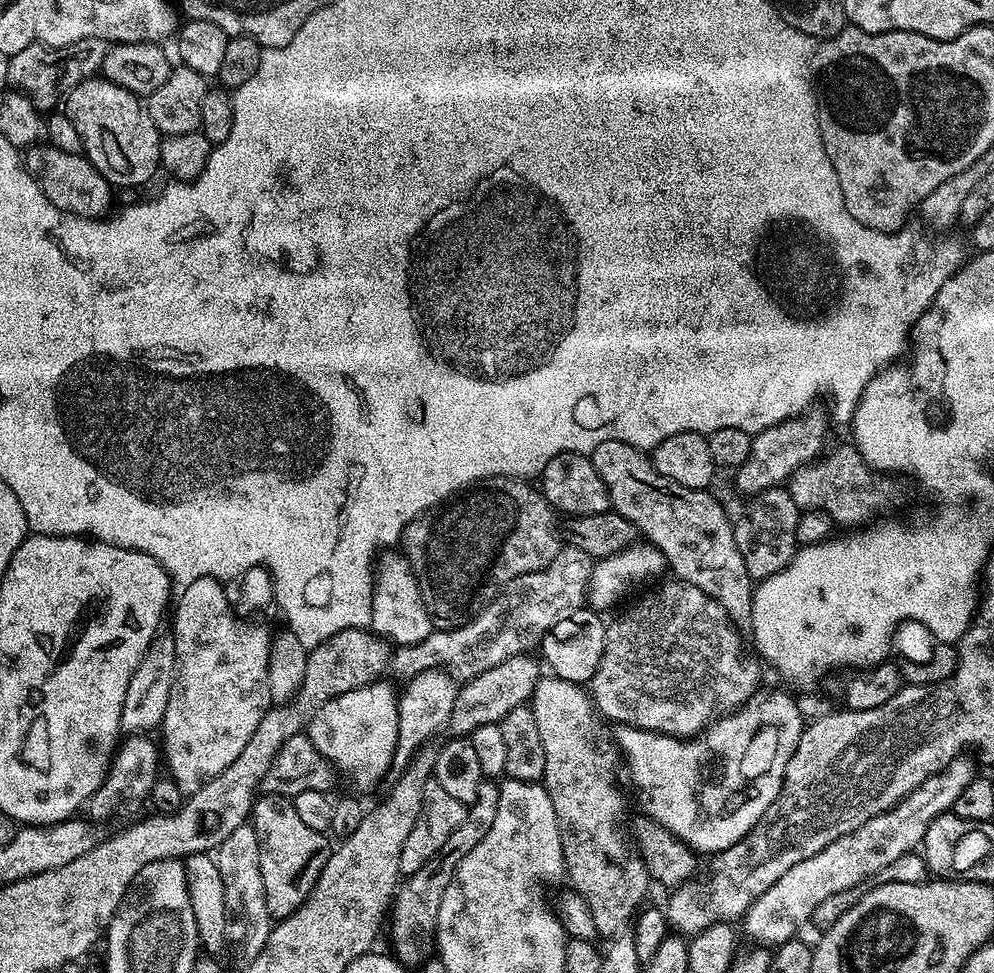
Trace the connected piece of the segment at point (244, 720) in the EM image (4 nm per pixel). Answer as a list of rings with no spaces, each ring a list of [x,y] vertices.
[[[212,576],[206,578],[195,579],[194,582],[183,587],[184,592],[174,604],[174,612],[176,608],[176,617],[172,620],[172,628],[170,632],[174,638],[174,650],[176,651],[176,677],[174,678],[174,686],[170,690],[170,702],[166,702],[166,714],[164,715],[164,723],[162,725],[162,733],[164,732],[164,744],[162,740],[162,760],[166,765],[166,772],[173,782],[179,786],[185,795],[192,795],[202,788],[210,779],[217,777],[218,774],[226,770],[235,758],[246,748],[250,737],[257,730],[259,722],[272,706],[269,686],[269,646],[271,644],[271,631],[267,631],[264,627],[251,622],[236,615],[232,605],[228,600],[227,589],[223,583],[214,579]]]

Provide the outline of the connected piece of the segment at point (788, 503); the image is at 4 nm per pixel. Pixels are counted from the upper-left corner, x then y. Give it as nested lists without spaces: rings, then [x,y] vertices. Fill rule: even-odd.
[[[784,486],[767,488],[751,497],[747,504],[744,512],[733,521],[734,536],[747,572],[759,582],[784,569],[792,561],[799,547],[796,526],[802,512]]]

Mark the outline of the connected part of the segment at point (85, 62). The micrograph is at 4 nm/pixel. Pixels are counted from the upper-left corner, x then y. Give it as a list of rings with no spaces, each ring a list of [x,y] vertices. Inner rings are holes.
[[[86,38],[61,48],[31,44],[26,46],[26,50],[18,50],[18,54],[7,57],[8,80],[12,83],[9,85],[15,91],[25,92],[36,108],[55,109],[74,86],[78,86],[83,80],[92,79],[103,69],[109,47],[108,41],[102,38]]]

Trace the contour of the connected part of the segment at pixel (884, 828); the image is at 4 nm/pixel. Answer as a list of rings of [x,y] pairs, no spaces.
[[[961,754],[952,760],[944,771],[936,772],[926,782],[922,782],[906,798],[902,798],[890,810],[870,818],[858,830],[850,834],[842,834],[826,850],[818,850],[814,858],[806,858],[806,862],[798,862],[798,866],[790,866],[770,890],[762,893],[750,905],[742,917],[744,932],[750,939],[756,940],[760,946],[779,946],[793,939],[796,932],[805,923],[811,921],[818,902],[830,898],[830,894],[838,894],[841,890],[850,890],[854,886],[871,881],[890,862],[898,862],[907,852],[917,851],[926,838],[926,830],[930,830],[930,822],[944,812],[952,811],[954,802],[958,802],[962,790],[970,786],[974,779],[972,764],[967,755]]]

